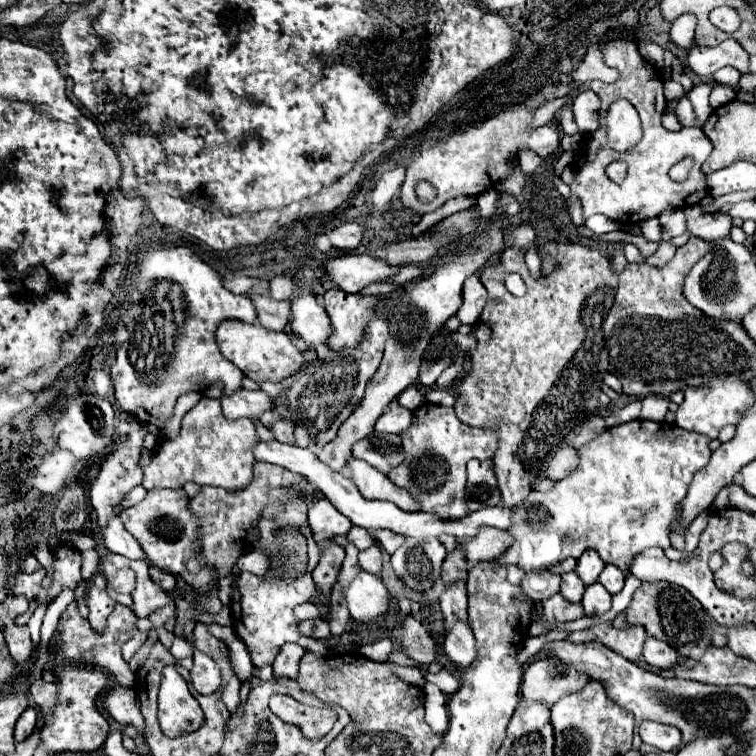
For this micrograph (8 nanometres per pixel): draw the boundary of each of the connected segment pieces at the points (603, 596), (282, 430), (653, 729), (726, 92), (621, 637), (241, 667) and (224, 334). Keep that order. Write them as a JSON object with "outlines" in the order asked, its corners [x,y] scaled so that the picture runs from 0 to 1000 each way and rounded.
{"outlines":[[[[792,771],[779,774],[771,787],[771,806],[774,806],[774,813],[779,813],[779,816],[806,808],[808,806],[808,784],[803,779],[798,779]]],[[[372,554],[372,557],[366,557],[361,565],[358,565],[358,570],[364,573],[364,578],[366,578],[366,583],[372,583],[372,586],[382,586],[382,589],[388,589],[390,586],[390,562],[385,560],[385,557],[380,557],[380,554]]],[[[851,954],[845,962],[851,983],[869,988],[872,993],[890,993],[901,988],[901,970],[890,959],[874,959],[864,954]]],[[[948,112],[948,115],[943,115],[943,120],[940,120],[938,136],[940,136],[940,142],[946,144],[946,142],[954,142],[956,136],[970,134],[972,128],[975,128],[975,120],[972,120],[970,115],[962,115],[962,112]]],[[[790,824],[784,827],[784,840],[790,851],[798,851],[800,856],[811,858],[813,864],[824,866],[832,874],[845,874],[848,858],[853,851],[853,832],[851,829],[829,829],[829,832],[813,832],[806,824]]],[[[317,844],[311,845],[311,848],[303,853],[303,869],[306,869],[306,877],[308,877],[311,893],[313,893],[319,901],[327,901],[332,897],[335,878],[329,861]]],[[[298,425],[287,435],[287,454],[292,467],[313,483],[329,501],[345,504],[374,504],[393,493],[401,483],[401,467],[388,456],[380,440],[353,438],[345,430],[327,430],[321,425]]]]}

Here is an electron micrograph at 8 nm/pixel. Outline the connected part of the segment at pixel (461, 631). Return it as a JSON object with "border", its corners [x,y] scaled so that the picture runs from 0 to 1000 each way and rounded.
{"border":[[[604,821],[586,851],[591,872],[604,880],[607,885],[615,885],[620,877],[626,877],[628,869],[628,843],[620,832],[620,824]]]}

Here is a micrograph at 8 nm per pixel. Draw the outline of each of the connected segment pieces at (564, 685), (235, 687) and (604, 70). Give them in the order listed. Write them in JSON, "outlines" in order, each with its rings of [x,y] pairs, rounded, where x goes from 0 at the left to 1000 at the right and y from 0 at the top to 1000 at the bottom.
{"outlines":[[[[716,869],[694,882],[689,922],[697,927],[716,927],[729,935],[745,919],[769,914],[776,901],[776,893],[745,880],[745,874],[737,874],[737,869]]],[[[308,896],[303,901],[303,906],[298,906],[298,911],[292,914],[292,925],[300,933],[303,943],[311,943],[316,935],[316,909],[319,909],[319,901],[313,896]]],[[[782,53],[778,69],[766,91],[755,97],[757,104],[762,111],[770,112],[784,104],[792,104],[800,110],[811,110],[819,104],[819,95],[812,90],[803,89],[799,83],[790,53]]]]}

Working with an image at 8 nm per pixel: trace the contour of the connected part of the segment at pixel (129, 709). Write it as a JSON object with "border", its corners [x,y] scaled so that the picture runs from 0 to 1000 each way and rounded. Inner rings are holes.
{"border":[[[144,909],[136,925],[136,935],[144,940],[144,946],[160,956],[160,959],[179,959],[184,967],[192,964],[192,951],[184,940],[181,917],[176,911],[165,909]]]}

